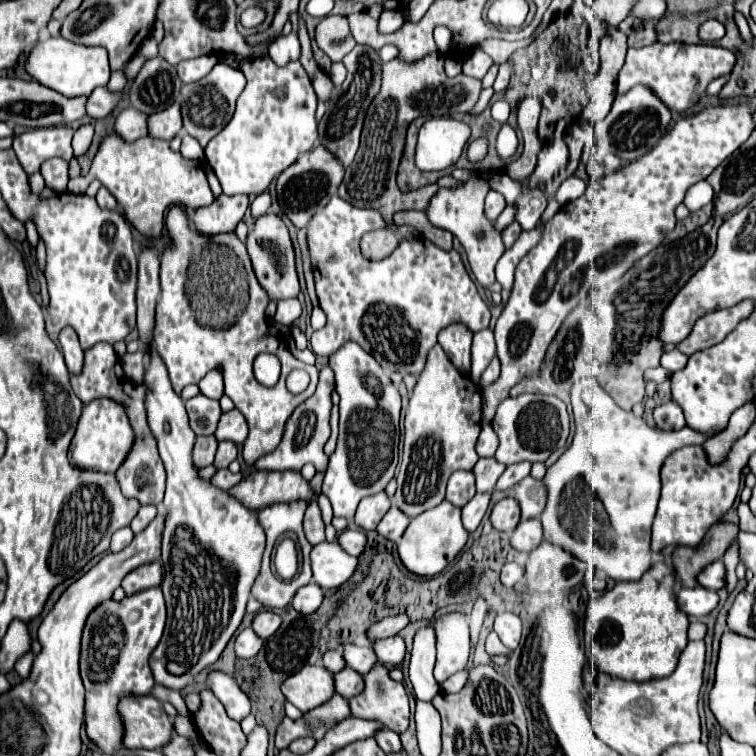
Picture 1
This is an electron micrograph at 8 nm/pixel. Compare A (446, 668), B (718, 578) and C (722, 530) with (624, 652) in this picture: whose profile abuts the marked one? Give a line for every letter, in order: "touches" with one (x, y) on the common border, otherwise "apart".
A: apart
B: apart
C: touches (673, 573)

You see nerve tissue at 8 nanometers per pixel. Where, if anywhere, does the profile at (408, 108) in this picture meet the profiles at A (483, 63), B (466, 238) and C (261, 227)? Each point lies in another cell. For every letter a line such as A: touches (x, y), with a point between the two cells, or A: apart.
A: touches (471, 76)
B: touches (429, 198)
C: apart

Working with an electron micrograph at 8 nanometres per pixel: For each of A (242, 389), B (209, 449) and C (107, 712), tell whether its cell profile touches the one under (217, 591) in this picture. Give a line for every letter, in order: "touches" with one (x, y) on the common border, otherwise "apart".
A: touches (166, 370)
B: touches (191, 455)
C: touches (162, 634)

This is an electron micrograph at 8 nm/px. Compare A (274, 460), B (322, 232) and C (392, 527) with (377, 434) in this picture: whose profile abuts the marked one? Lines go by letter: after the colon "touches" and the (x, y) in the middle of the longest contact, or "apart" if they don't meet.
A: touches (333, 374)
B: touches (364, 351)
C: apart

